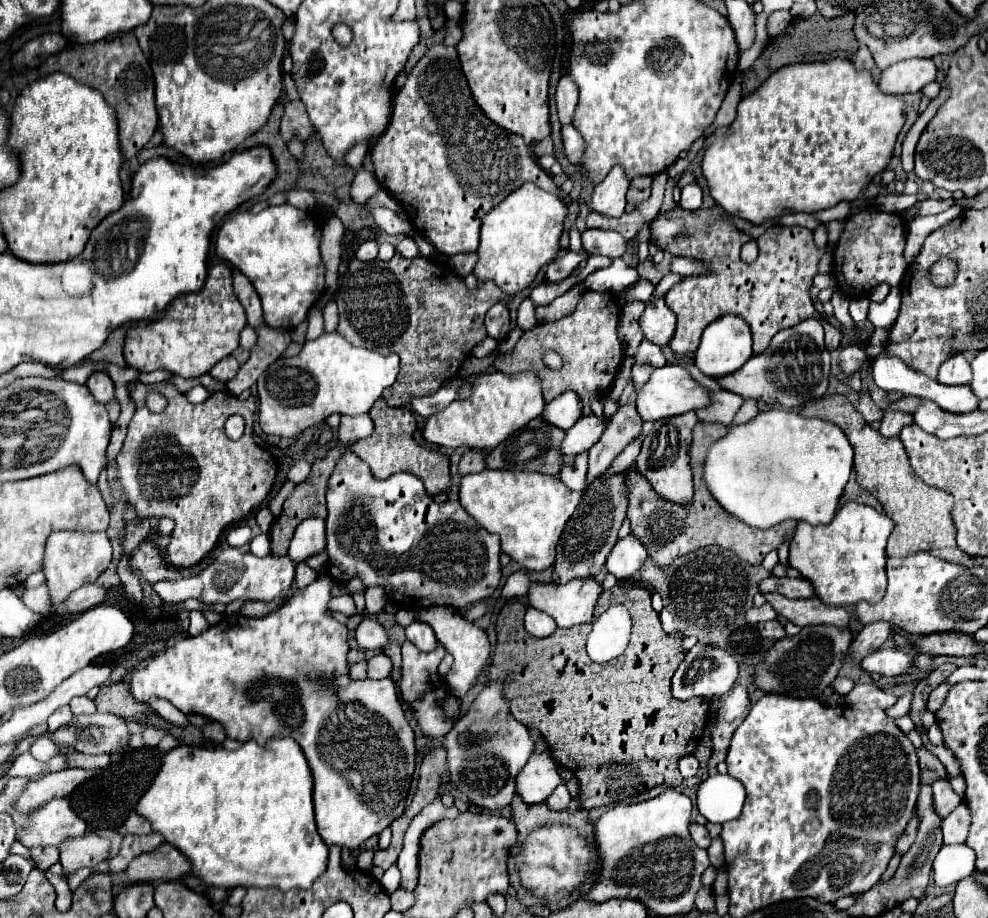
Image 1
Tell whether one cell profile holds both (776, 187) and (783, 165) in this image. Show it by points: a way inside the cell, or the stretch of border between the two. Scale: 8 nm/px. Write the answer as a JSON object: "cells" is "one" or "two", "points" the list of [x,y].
{"cells":"one","points":[[781,176]]}

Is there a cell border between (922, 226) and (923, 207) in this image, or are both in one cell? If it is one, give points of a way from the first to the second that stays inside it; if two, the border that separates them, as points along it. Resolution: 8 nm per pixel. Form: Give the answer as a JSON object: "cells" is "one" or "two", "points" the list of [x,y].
{"cells":"two","points":[[917,217],[936,215],[942,213],[943,211],[946,211],[949,207],[955,205]]}

